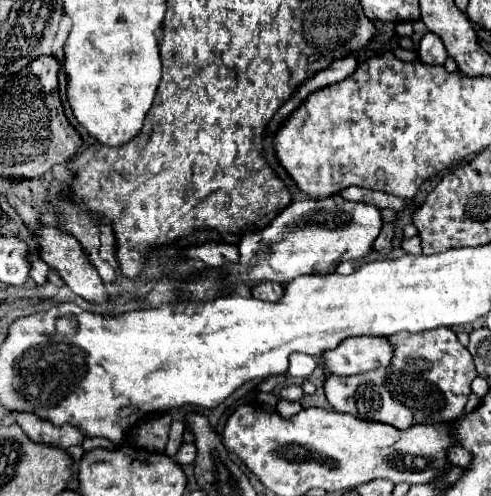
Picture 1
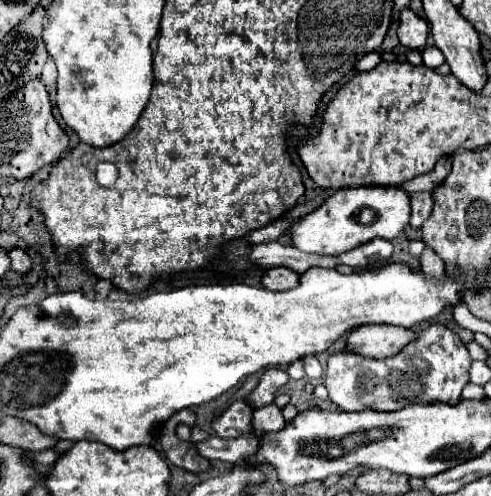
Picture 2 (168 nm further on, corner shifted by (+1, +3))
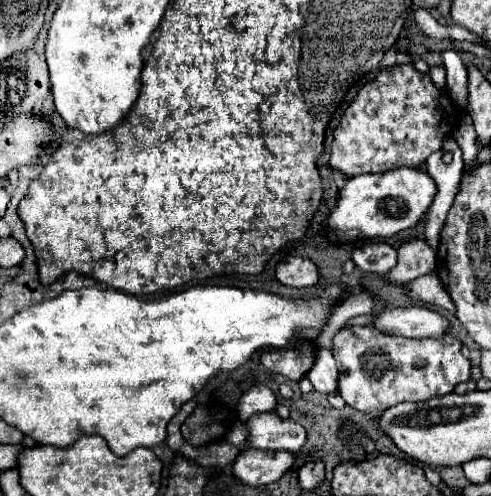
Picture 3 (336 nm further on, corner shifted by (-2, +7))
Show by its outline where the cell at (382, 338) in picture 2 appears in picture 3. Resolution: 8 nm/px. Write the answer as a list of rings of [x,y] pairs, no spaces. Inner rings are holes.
[[[423,307],[383,309],[375,319],[375,329],[391,337],[441,337],[449,321]]]

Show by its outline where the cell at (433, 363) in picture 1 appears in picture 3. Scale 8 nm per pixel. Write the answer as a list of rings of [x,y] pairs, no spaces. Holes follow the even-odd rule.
[[[351,327],[333,337],[333,357],[337,361],[337,391],[347,405],[365,413],[379,413],[403,401],[427,401],[451,393],[457,383],[467,381],[469,361],[461,353],[457,337],[405,339],[385,337],[373,327]]]

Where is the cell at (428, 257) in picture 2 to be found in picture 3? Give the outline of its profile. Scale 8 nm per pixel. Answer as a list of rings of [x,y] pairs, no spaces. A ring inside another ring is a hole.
[[[447,137],[443,141],[443,147],[429,157],[429,161],[425,163],[425,171],[437,185],[437,195],[425,215],[425,241],[431,249],[437,249],[439,231],[445,223],[447,211],[451,209],[453,197],[457,195],[459,179],[463,173],[461,149],[453,141],[453,137]]]

